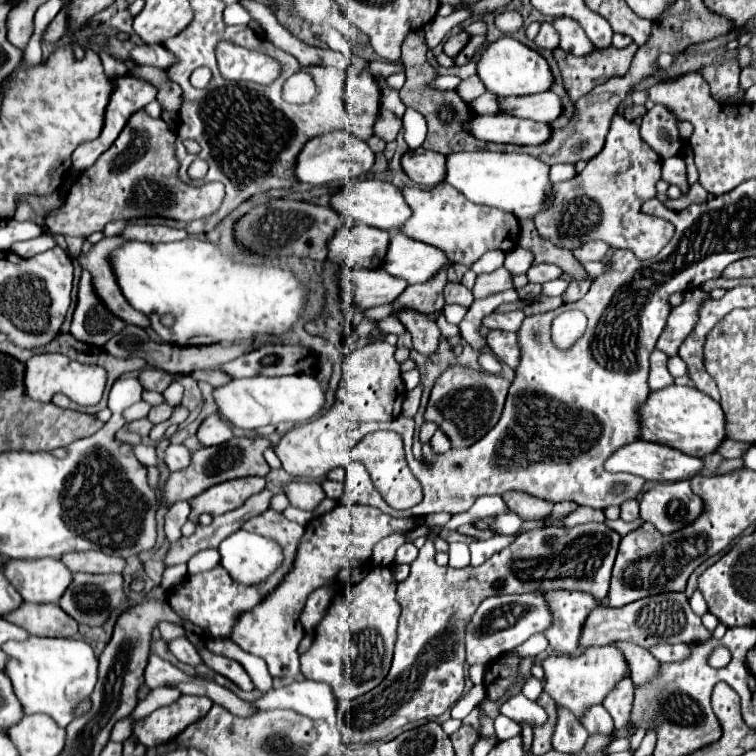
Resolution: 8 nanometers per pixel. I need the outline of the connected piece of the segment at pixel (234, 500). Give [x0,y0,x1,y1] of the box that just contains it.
[190,477,264,521]

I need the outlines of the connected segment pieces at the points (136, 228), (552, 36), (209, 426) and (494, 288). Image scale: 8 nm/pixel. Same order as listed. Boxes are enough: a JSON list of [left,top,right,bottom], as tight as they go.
[[120,225,188,243],[534,23,560,49],[196,413,232,447],[472,267,513,299]]

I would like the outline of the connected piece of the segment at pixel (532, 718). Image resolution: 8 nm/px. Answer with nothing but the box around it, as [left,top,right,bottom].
[500,693,546,727]

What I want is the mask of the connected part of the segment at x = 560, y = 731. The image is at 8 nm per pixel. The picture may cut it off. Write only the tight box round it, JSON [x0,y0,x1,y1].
[552,707,588,753]

